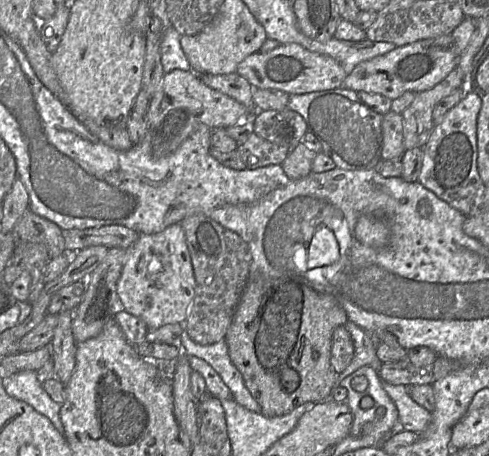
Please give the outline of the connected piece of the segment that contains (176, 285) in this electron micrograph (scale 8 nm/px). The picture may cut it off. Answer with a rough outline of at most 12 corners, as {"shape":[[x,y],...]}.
{"shape":[[180,223],[126,249],[119,307],[184,324],[195,278]]}

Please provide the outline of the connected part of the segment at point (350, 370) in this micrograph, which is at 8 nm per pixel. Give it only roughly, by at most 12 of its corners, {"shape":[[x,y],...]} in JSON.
{"shape":[[350,320],[345,328],[354,343],[354,356],[338,374],[339,381],[362,366],[378,371],[376,337]]}

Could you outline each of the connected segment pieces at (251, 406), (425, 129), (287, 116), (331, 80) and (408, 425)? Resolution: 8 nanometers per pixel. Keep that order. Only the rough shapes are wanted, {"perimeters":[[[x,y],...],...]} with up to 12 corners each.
{"perimeters":[[[184,329],[184,354],[204,360],[218,373],[239,405],[261,413],[230,359],[225,340],[194,342]],[[457,66],[401,114],[406,150],[425,146],[434,107],[464,86]],[[291,109],[257,111],[254,133],[289,150],[308,131]],[[300,44],[246,57],[253,87],[298,95],[342,87],[339,62]],[[382,381],[399,415],[397,431],[422,433],[431,412],[405,385]]]}

